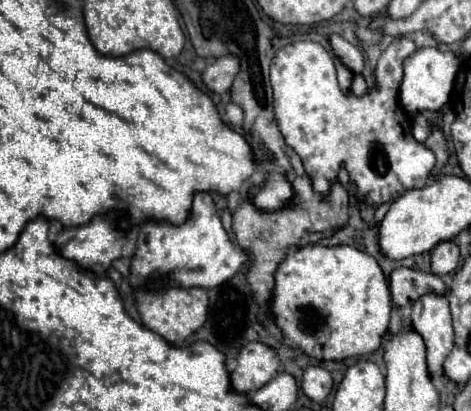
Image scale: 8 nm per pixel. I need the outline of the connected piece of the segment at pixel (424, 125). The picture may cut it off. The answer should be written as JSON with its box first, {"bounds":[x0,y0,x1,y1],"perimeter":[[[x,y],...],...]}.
{"bounds":[414,114,432,142],"perimeter":[[[414,114],[414,138],[418,140],[418,142],[424,142],[430,134],[432,134],[432,126],[430,126],[430,122],[428,122],[428,118],[424,116],[424,114]]]}

